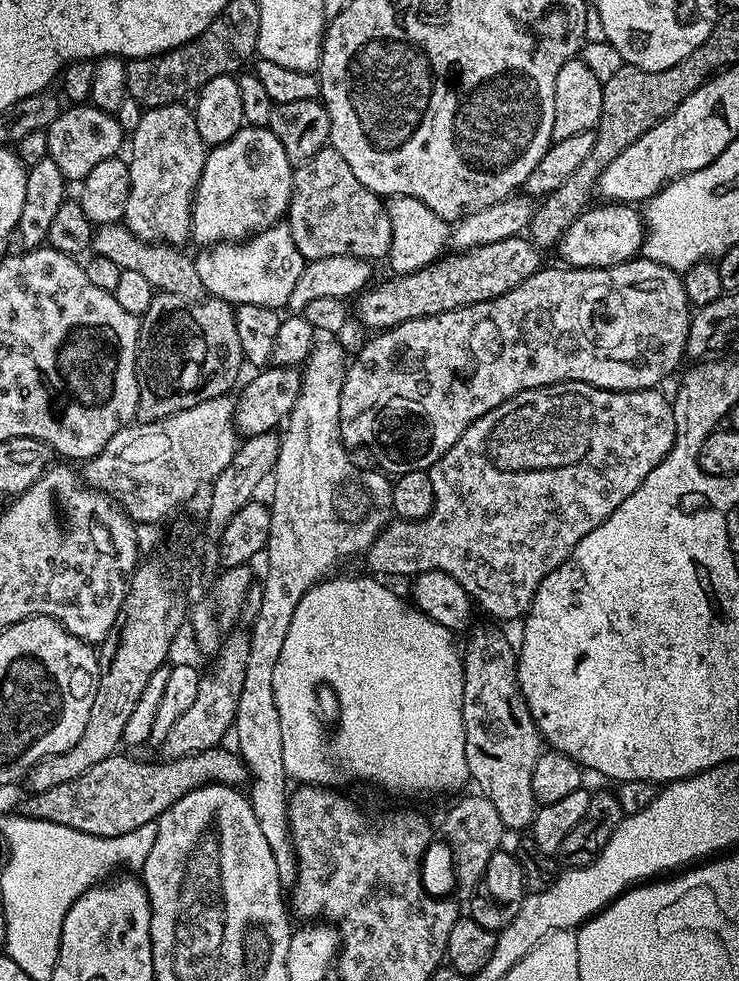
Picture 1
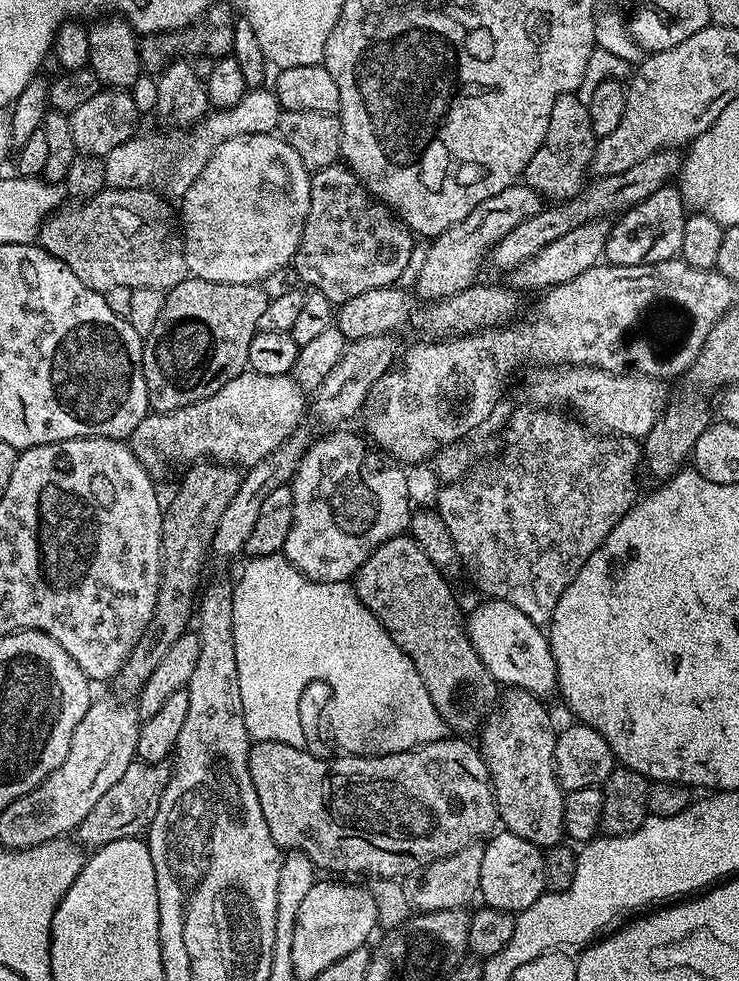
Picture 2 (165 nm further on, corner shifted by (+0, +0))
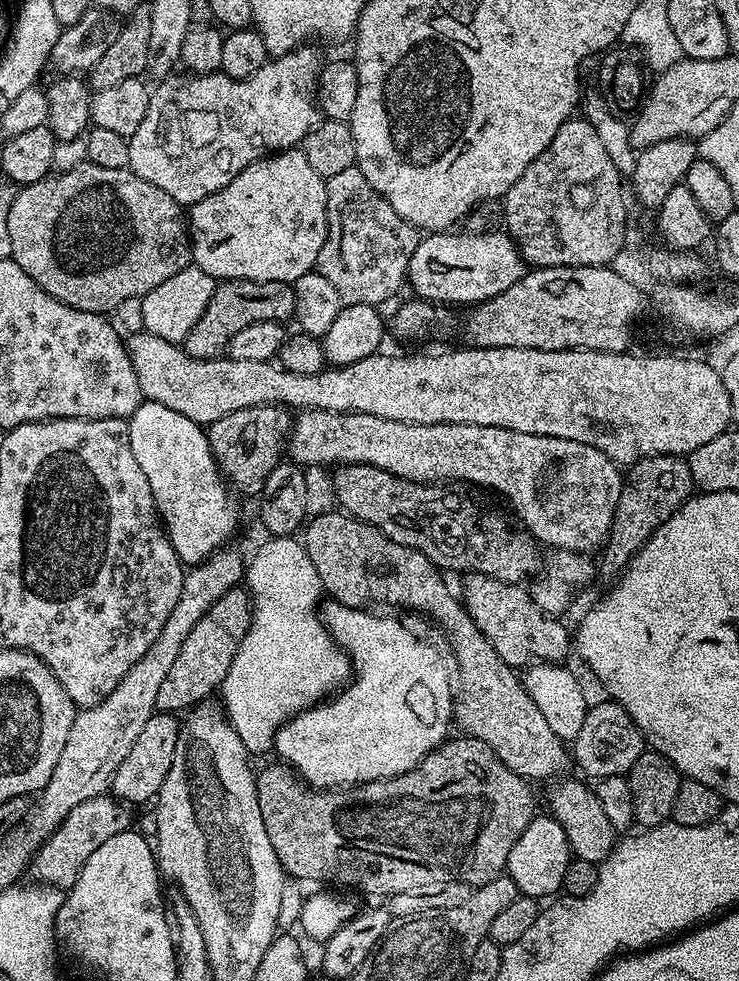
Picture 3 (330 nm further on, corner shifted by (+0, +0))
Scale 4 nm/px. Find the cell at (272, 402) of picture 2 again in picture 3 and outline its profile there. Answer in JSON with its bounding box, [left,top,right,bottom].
[286,410,624,554]

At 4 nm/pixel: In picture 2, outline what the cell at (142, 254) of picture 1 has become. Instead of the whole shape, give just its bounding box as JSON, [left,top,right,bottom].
[39,187,186,294]

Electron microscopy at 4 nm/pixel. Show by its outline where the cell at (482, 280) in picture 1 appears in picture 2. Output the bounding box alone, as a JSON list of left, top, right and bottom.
[511,218,612,294]

